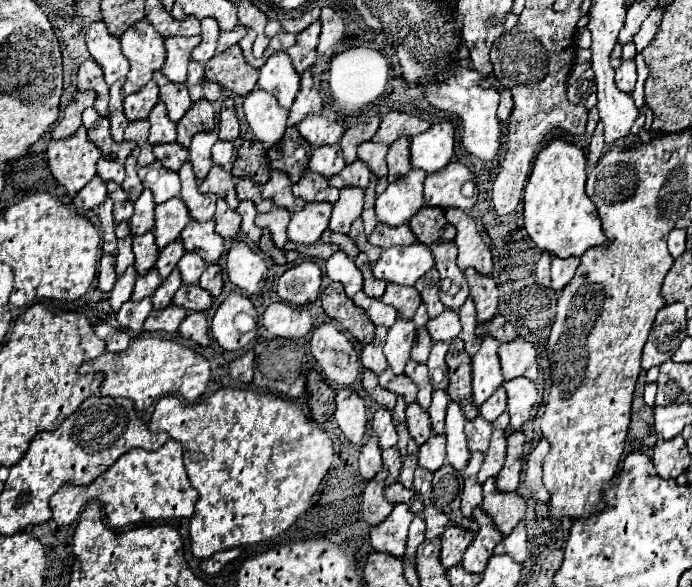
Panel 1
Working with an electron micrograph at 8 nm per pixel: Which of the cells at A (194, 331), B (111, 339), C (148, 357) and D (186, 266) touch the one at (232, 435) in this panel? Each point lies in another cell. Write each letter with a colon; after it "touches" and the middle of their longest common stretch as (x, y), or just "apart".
A: apart
B: apart
C: touches (177, 397)
D: apart

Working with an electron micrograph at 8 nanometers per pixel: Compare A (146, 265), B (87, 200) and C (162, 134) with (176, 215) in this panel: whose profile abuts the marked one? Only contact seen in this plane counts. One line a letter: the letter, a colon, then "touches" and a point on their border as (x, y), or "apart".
A: touches (155, 240)
B: apart
C: apart

